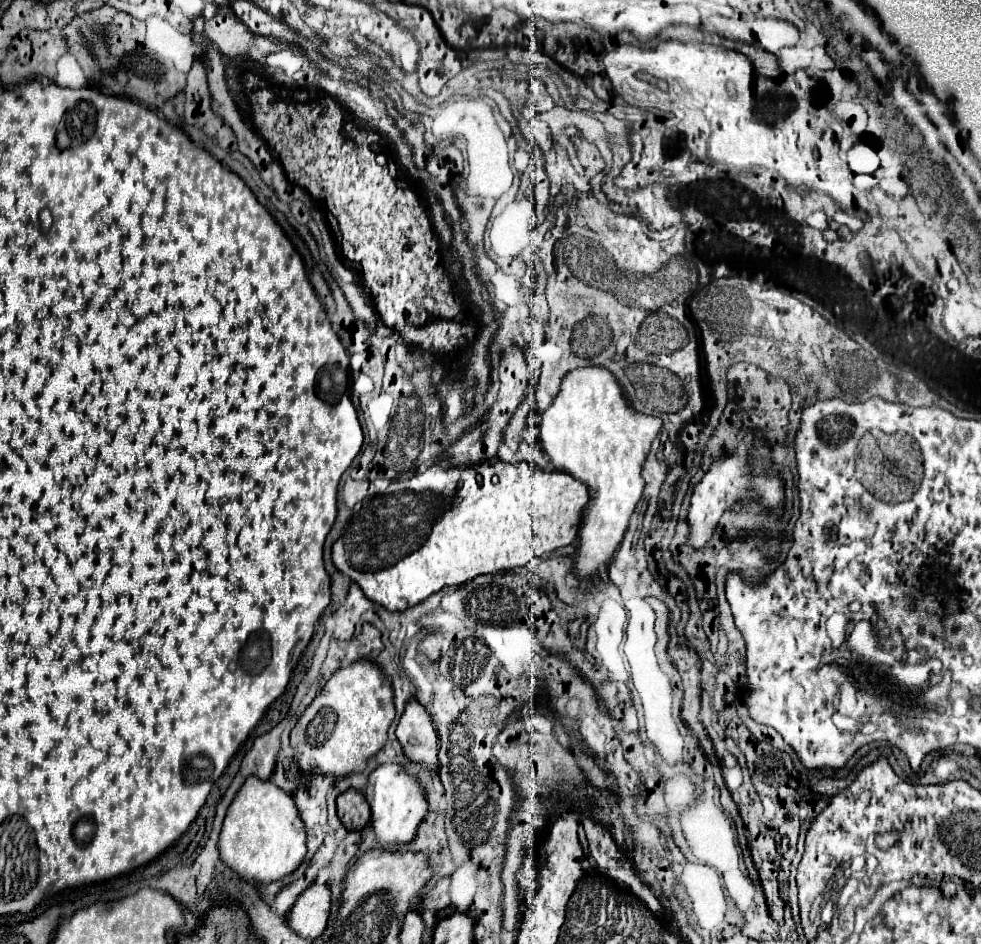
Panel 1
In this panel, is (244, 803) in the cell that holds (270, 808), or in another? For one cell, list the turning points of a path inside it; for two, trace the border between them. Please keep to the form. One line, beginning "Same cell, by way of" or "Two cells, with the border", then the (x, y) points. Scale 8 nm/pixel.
Same cell, by way of (257, 806)

